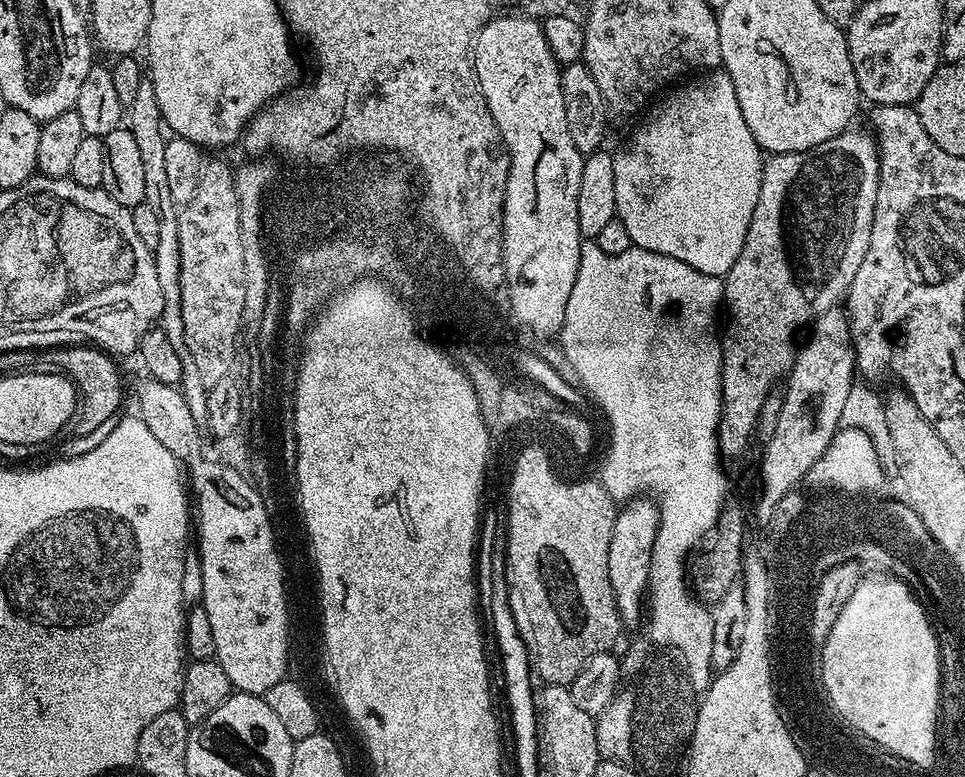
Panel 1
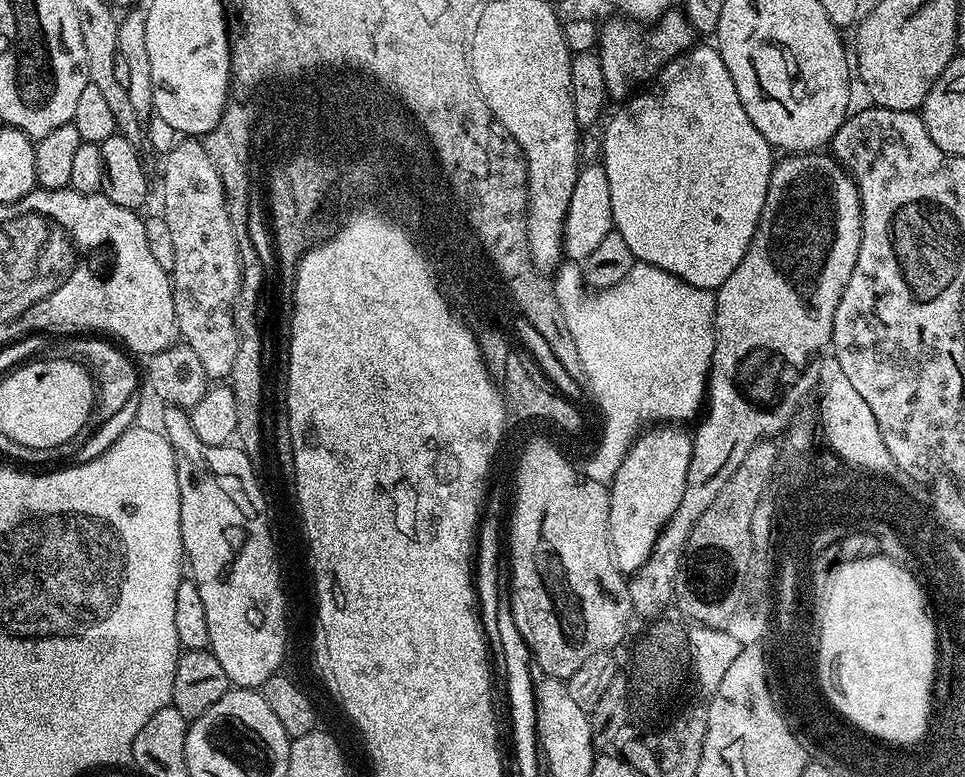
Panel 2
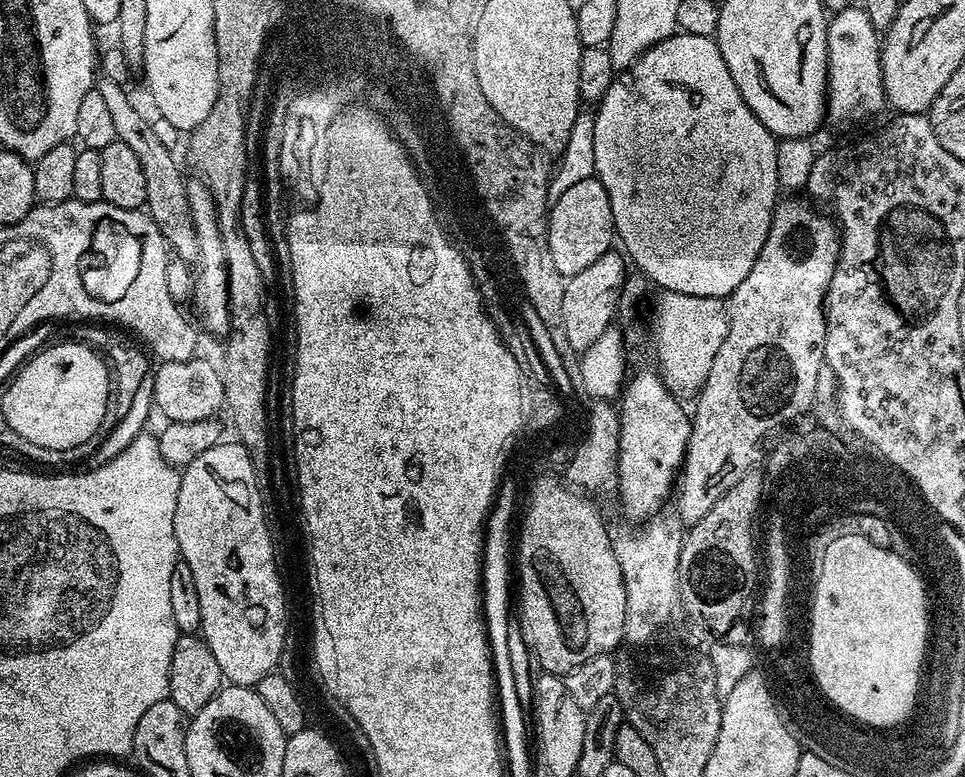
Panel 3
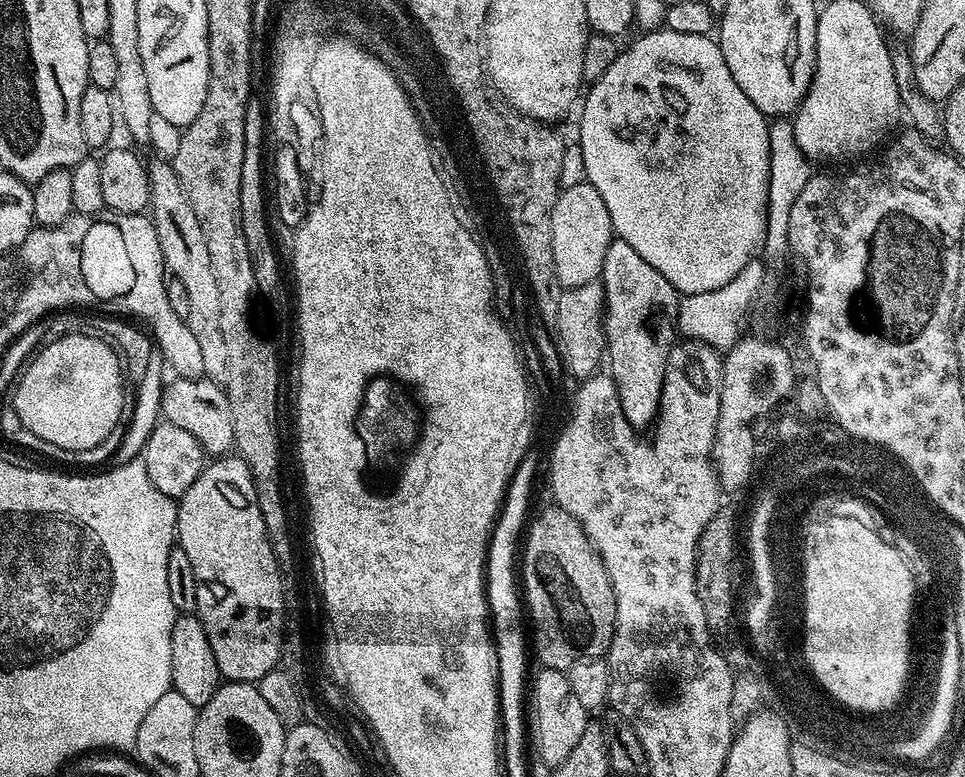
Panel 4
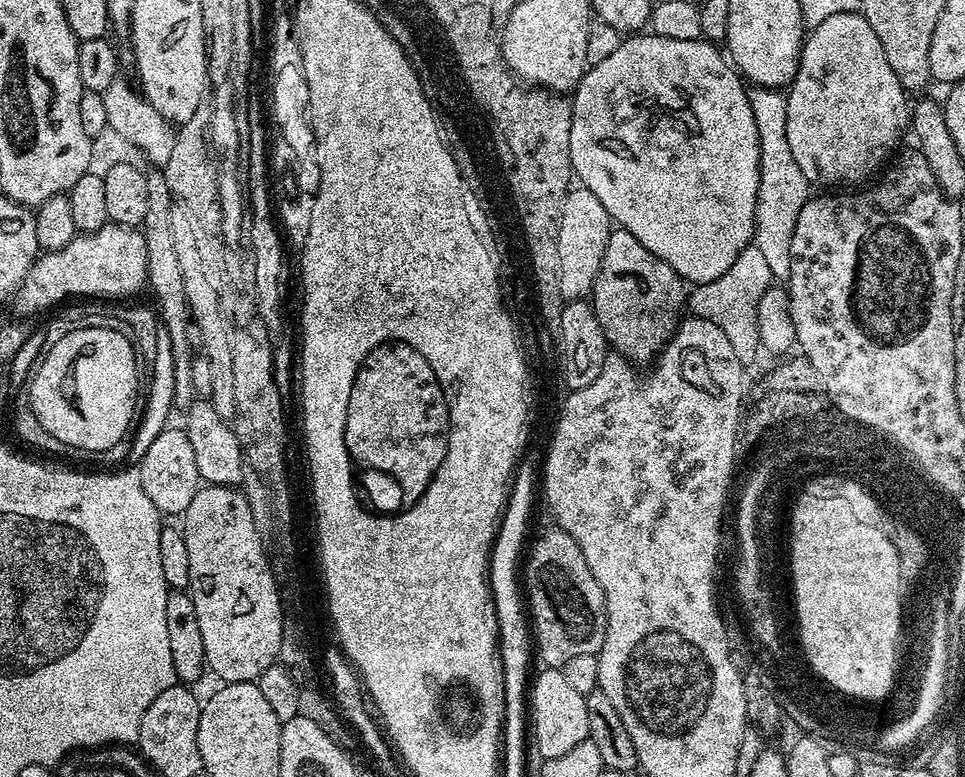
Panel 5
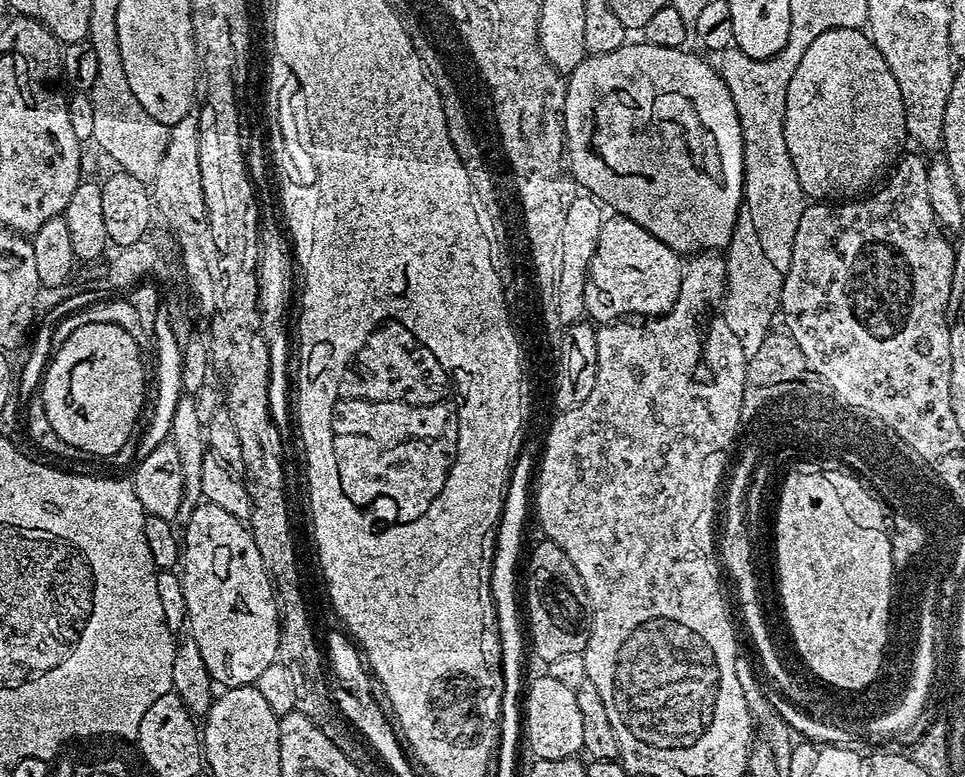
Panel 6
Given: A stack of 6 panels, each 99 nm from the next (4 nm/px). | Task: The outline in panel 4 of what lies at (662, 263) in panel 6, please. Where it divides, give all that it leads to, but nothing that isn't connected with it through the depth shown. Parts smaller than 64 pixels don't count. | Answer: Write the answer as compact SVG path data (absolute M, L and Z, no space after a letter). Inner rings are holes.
M613 239L606 250L606 262L600 271L600 280L604 285L604 346L606 349L606 368L618 390L618 398L622 406L622 414L626 414L626 422L637 430L651 429L660 415L660 399L666 378L667 359L670 358L673 345L678 340L676 319L682 299L677 292L646 258L634 250L625 240Z

